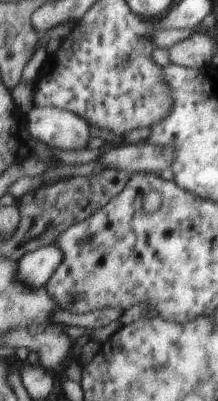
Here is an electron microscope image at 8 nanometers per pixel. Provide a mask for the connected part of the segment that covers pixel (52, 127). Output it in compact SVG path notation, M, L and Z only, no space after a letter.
M33 107L28 123L33 137L59 150L84 149L90 138L84 118L57 107Z

